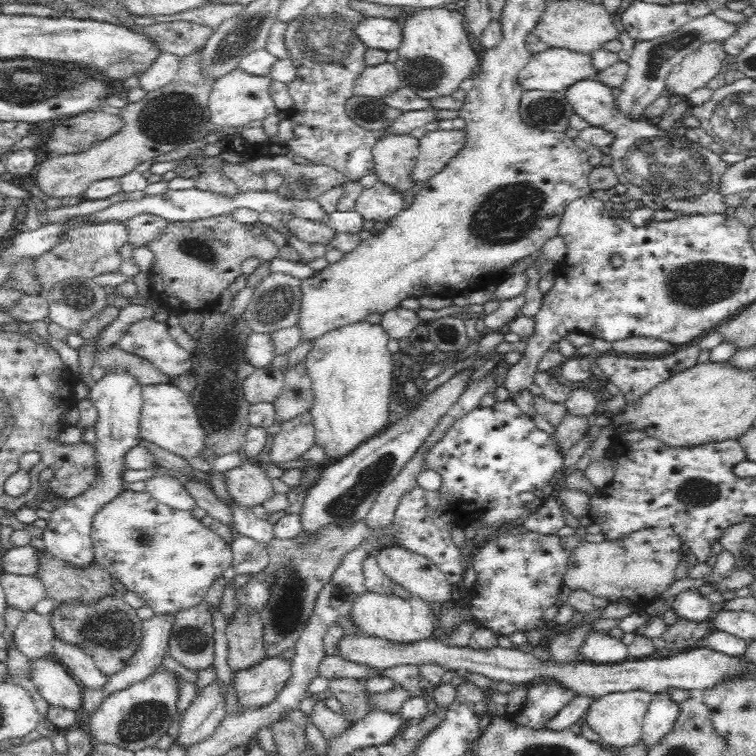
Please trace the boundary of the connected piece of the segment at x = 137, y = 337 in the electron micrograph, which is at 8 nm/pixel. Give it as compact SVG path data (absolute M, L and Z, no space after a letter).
M151 319L132 324L118 347L152 362L171 379L192 371L192 353L176 343L166 323Z

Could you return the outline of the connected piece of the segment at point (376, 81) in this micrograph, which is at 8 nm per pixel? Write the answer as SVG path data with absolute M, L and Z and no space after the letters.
M384 62L367 66L356 79L354 95L380 98L392 94L400 88L399 74L395 63Z

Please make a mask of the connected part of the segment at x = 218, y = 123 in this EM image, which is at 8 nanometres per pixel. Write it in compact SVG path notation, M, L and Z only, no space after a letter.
M236 68L228 74L214 80L212 90L207 98L206 109L209 111L209 121L217 128L243 128L254 120L263 121L278 109L268 95L269 76L250 76Z

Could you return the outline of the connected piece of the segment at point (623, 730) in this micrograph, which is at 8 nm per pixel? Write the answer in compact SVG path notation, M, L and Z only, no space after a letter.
M616 692L596 699L585 714L583 723L599 736L599 742L610 747L628 747L639 741L643 734L643 719L652 700L646 692Z

